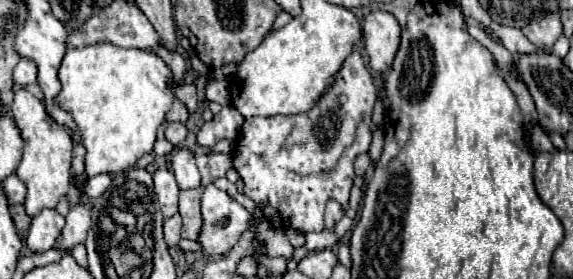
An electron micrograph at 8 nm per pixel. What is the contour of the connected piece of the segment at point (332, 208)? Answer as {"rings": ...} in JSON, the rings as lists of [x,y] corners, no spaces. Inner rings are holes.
{"rings":[[[330,200],[326,206],[326,214],[324,214],[324,222],[326,228],[334,228],[334,224],[344,216],[344,210],[340,208],[340,204],[336,200]]]}

